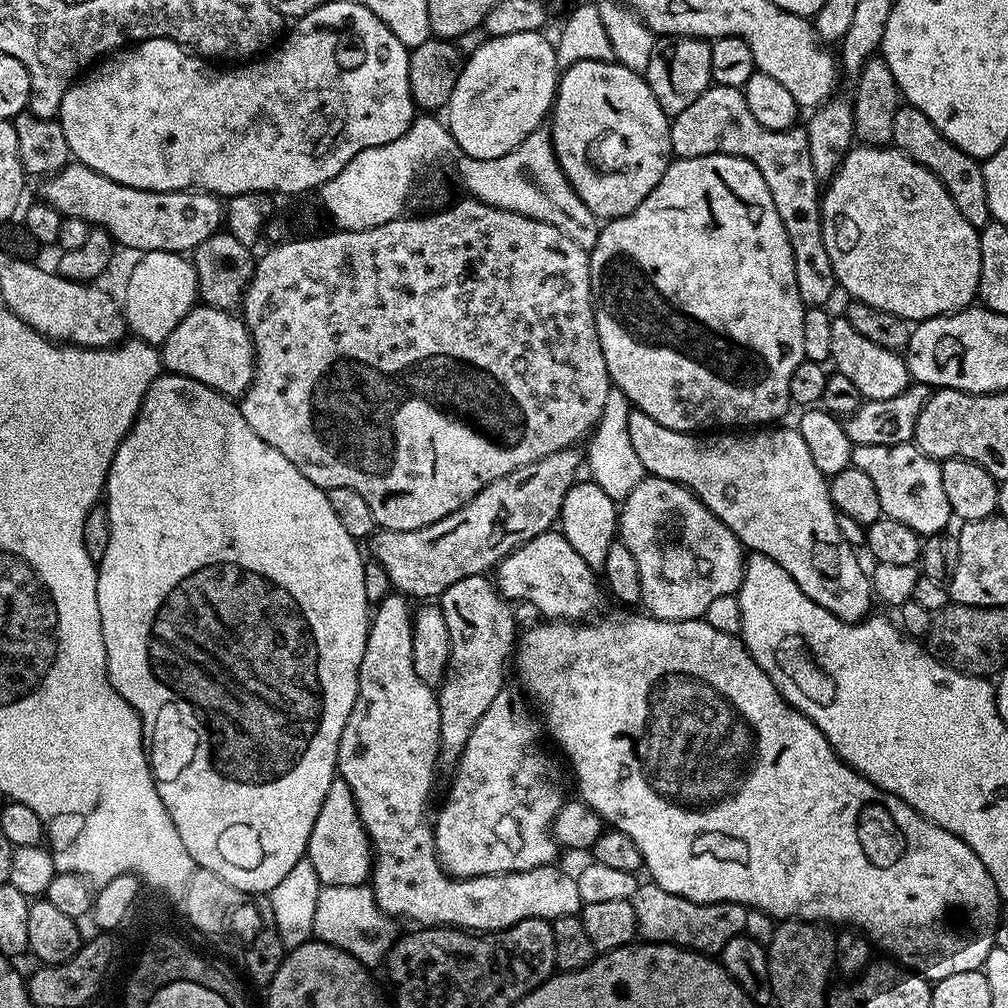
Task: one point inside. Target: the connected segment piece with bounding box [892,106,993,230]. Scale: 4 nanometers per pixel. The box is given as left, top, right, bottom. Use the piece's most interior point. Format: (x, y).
(962, 176)

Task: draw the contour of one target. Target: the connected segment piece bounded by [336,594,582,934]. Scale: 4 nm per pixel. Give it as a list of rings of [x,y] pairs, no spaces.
[[[389,594],[384,597],[383,600],[380,601],[379,604],[375,605],[374,611],[370,616],[370,623],[368,625],[368,637],[366,638],[366,650],[362,654],[362,662],[360,663],[360,669],[358,670],[358,694],[354,698],[354,706],[350,710],[350,718],[346,718],[346,726],[342,730],[342,738],[338,742],[338,758],[336,759],[336,771],[338,773],[339,779],[344,780],[346,782],[346,786],[350,786],[352,788],[352,797],[354,798],[354,802],[358,806],[358,814],[362,818],[362,826],[365,830],[368,831],[368,840],[372,843],[373,850],[373,858],[372,858],[372,874],[370,877],[370,887],[372,889],[372,893],[374,894],[374,898],[376,899],[377,906],[386,913],[390,918],[401,918],[400,916],[405,916],[408,920],[413,920],[413,925],[416,926],[443,926],[445,928],[458,928],[466,932],[475,932],[477,934],[483,934],[486,932],[500,932],[503,928],[509,928],[510,926],[514,926],[518,922],[522,922],[523,920],[546,920],[553,921],[558,918],[562,918],[563,916],[575,916],[579,913],[582,907],[582,901],[580,899],[580,895],[578,894],[578,882],[576,881],[575,875],[570,871],[563,872],[562,869],[556,868],[557,866],[553,866],[552,864],[547,864],[546,866],[542,866],[541,868],[535,868],[534,870],[526,870],[525,872],[507,872],[506,874],[498,874],[497,876],[475,876],[474,878],[470,878],[469,880],[458,880],[455,876],[448,875],[447,872],[444,871],[440,866],[439,860],[436,859],[436,833],[434,831],[433,821],[430,819],[430,812],[428,816],[428,799],[432,796],[432,787],[436,784],[436,772],[438,773],[438,765],[440,763],[440,723],[438,722],[438,702],[436,701],[437,693],[430,686],[426,686],[426,682],[422,682],[422,678],[418,678],[418,674],[414,674],[414,662],[412,661],[412,655],[414,654],[414,638],[412,637],[412,614],[414,611],[413,605],[411,604],[409,597],[403,594]]]

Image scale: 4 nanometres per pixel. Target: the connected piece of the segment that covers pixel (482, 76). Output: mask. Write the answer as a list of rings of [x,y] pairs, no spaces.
[[[541,31],[489,37],[465,59],[446,109],[446,127],[457,149],[478,161],[512,153],[547,119],[559,73],[555,45]]]

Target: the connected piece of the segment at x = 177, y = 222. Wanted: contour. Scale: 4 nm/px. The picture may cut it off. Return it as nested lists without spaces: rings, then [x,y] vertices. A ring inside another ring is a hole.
[[[69,162],[62,170],[47,177],[40,188],[39,199],[54,206],[60,215],[82,218],[97,228],[105,228],[113,241],[124,248],[133,248],[136,254],[150,251],[168,251],[191,254],[206,238],[221,231],[226,220],[226,208],[221,197],[210,192],[155,192],[145,188],[126,186],[98,174],[90,166]]]

